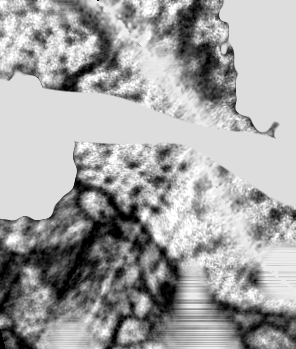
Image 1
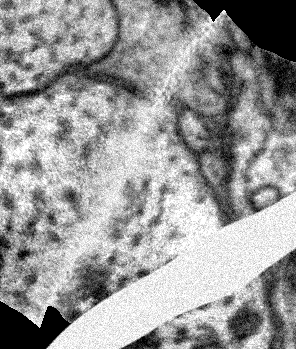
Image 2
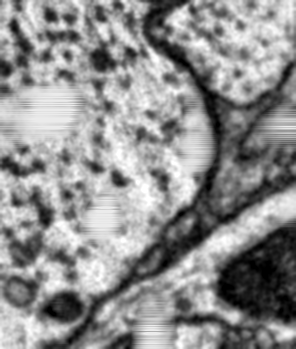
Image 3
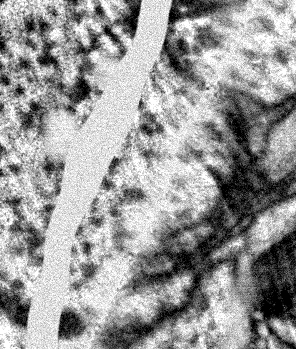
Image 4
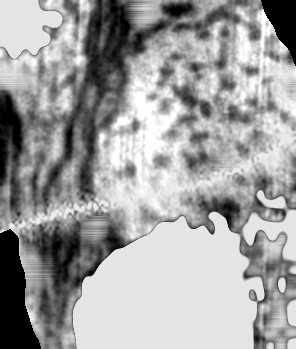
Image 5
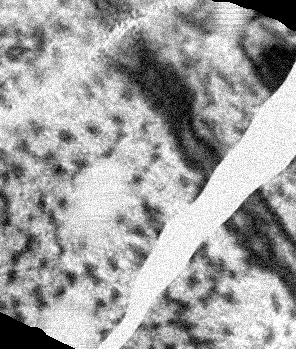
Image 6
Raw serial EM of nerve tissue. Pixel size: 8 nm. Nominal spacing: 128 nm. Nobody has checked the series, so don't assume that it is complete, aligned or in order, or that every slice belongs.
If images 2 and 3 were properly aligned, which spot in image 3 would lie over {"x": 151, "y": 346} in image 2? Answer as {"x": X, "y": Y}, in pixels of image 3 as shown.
{"x": 0, "y": 235}

